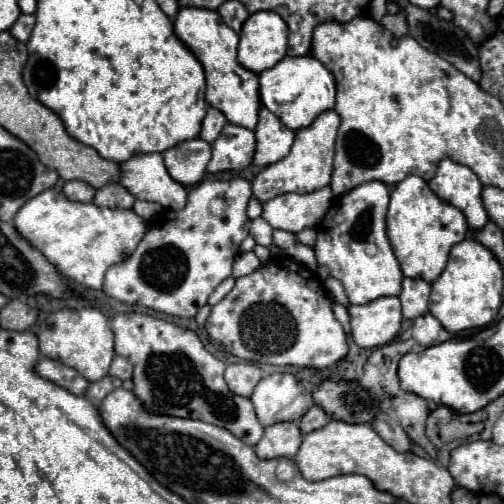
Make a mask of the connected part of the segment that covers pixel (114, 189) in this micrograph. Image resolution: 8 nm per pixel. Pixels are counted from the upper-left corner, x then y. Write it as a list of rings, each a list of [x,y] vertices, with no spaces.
[[[119,182],[105,184],[95,192],[95,198],[93,198],[93,204],[107,206],[107,208],[131,208],[133,202],[135,202],[135,196]]]

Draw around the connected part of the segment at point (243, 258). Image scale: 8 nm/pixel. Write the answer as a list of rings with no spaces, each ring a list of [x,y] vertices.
[[[253,251],[241,252],[235,262],[233,262],[233,278],[241,278],[241,276],[247,276],[251,272],[255,272],[257,268],[261,266],[261,262]]]

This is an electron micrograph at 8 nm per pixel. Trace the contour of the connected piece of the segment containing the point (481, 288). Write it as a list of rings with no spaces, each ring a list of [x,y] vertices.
[[[473,238],[455,244],[443,274],[433,282],[429,312],[441,322],[447,332],[461,332],[467,328],[481,328],[495,320],[503,298],[503,268],[493,252]]]

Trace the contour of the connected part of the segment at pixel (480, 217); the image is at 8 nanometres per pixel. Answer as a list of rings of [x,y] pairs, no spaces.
[[[449,158],[439,162],[437,174],[429,180],[429,188],[445,202],[457,206],[469,222],[471,230],[479,230],[485,226],[487,212],[481,202],[483,184],[467,166],[461,166]]]

